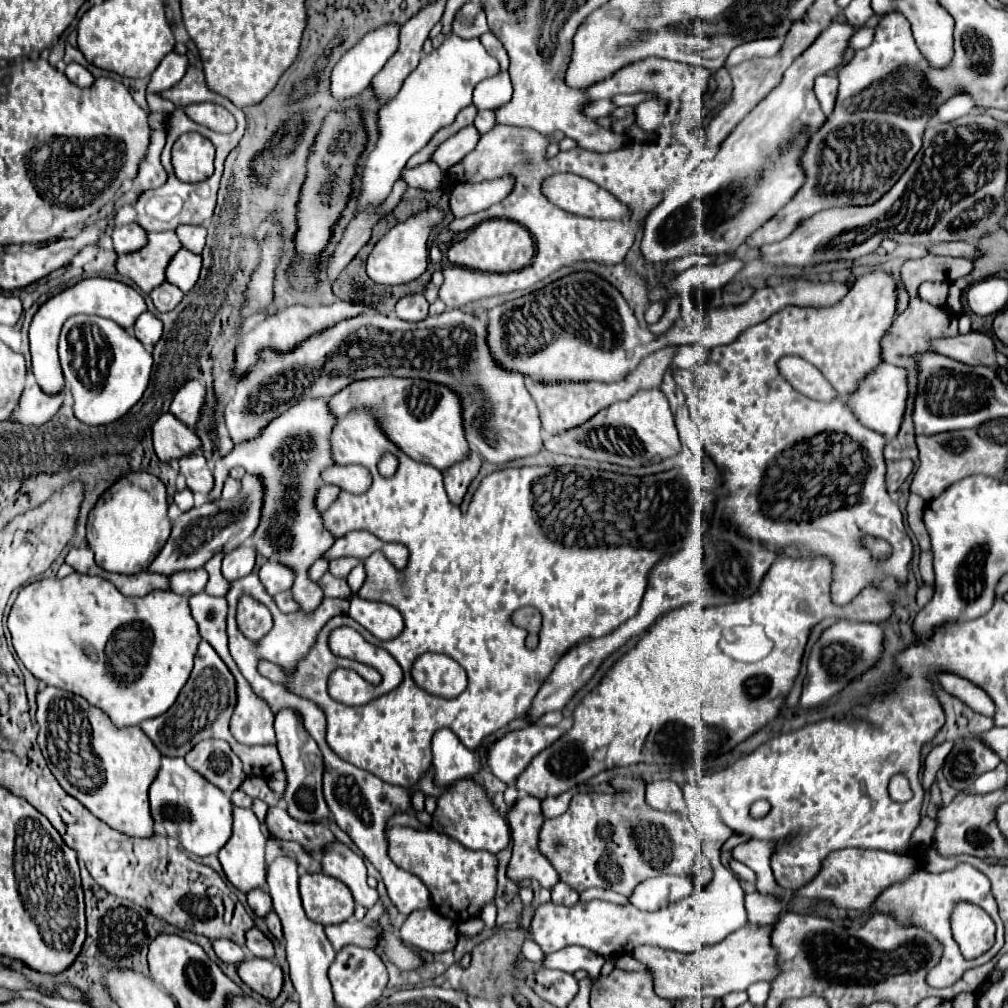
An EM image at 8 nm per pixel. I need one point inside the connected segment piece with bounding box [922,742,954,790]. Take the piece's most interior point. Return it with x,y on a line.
934,760

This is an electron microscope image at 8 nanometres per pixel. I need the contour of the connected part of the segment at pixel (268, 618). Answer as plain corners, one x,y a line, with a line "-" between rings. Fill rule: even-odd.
248,595
238,601
236,621
242,634
250,640
260,640
273,626
272,616
266,606

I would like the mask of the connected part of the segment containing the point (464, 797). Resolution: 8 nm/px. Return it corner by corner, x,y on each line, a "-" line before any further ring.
460,780
454,788
438,798
438,808
434,812
432,828
456,836
458,842
468,846
470,850
488,850
500,852
510,844
510,826
486,798
486,792
480,786
468,786
468,780

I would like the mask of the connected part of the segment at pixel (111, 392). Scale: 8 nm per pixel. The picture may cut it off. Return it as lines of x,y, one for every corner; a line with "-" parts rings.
72,316
60,334
60,362
74,396
74,416
86,426
120,420
144,394
152,372
152,354
124,328
100,316

